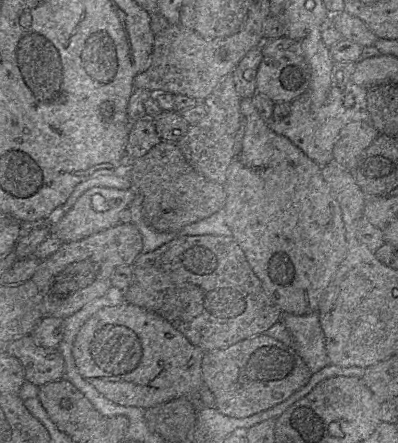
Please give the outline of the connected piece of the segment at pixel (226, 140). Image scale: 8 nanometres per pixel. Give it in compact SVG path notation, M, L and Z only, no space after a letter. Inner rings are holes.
M232 72L231 75L225 76L203 101L202 118L194 124L186 125L184 133L175 142L179 154L191 168L220 185L223 184L230 166L239 105L240 98Z

